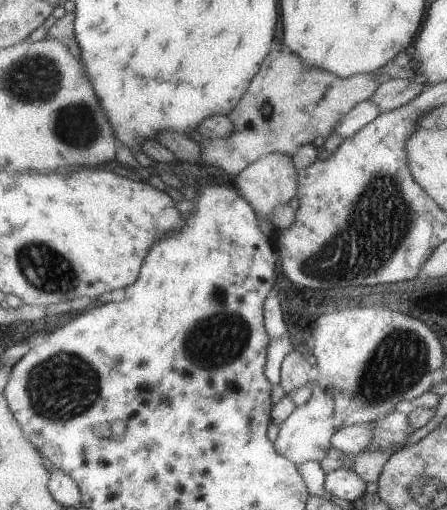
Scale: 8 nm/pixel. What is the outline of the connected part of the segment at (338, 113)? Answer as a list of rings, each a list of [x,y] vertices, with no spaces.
[[[272,47],[246,93],[227,115],[234,123],[232,135],[224,139],[206,138],[200,143],[200,164],[218,167],[233,178],[247,165],[270,153],[293,157],[302,145],[313,143],[320,135],[327,138],[332,134],[346,113],[361,101],[370,99],[380,87],[374,73],[358,73],[344,79],[320,67],[308,69],[300,55],[280,51],[287,50]]]

